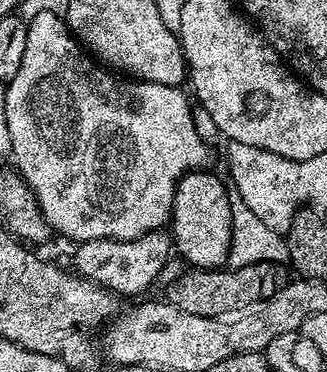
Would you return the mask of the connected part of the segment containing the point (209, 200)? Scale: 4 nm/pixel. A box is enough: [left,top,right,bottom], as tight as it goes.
[168,169,232,270]

